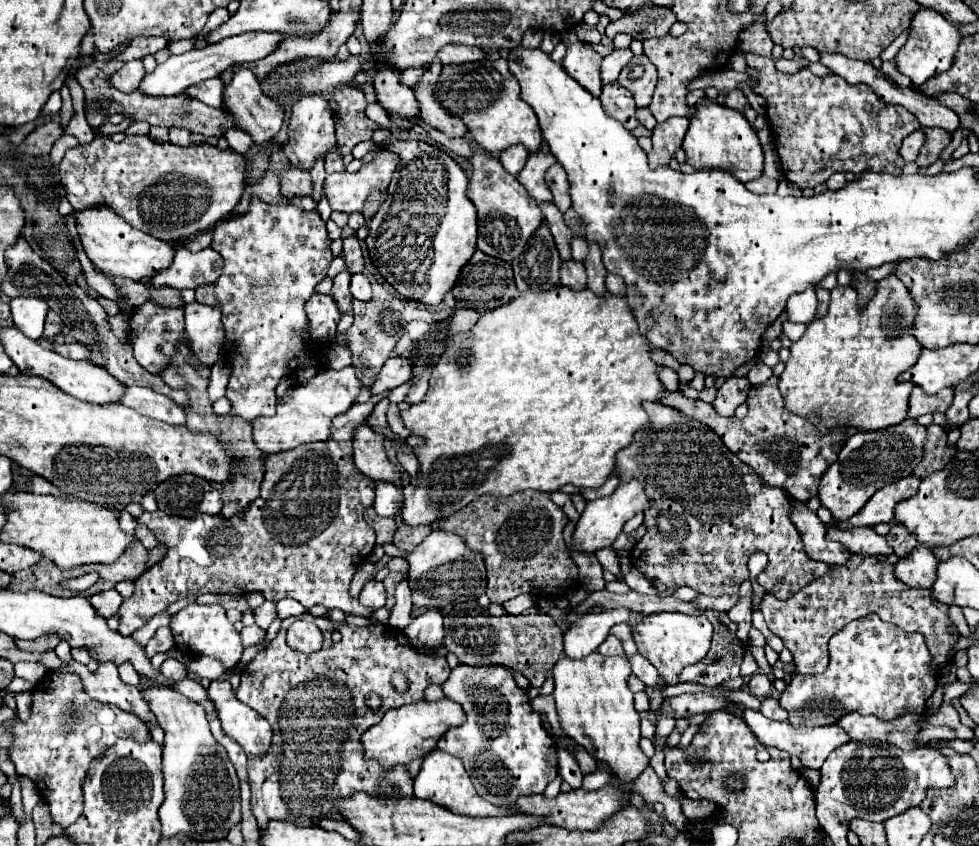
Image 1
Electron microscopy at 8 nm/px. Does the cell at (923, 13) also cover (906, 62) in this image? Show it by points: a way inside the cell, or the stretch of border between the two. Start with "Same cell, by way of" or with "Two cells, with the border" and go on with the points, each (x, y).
Same cell, by way of (933, 45), (924, 62)

